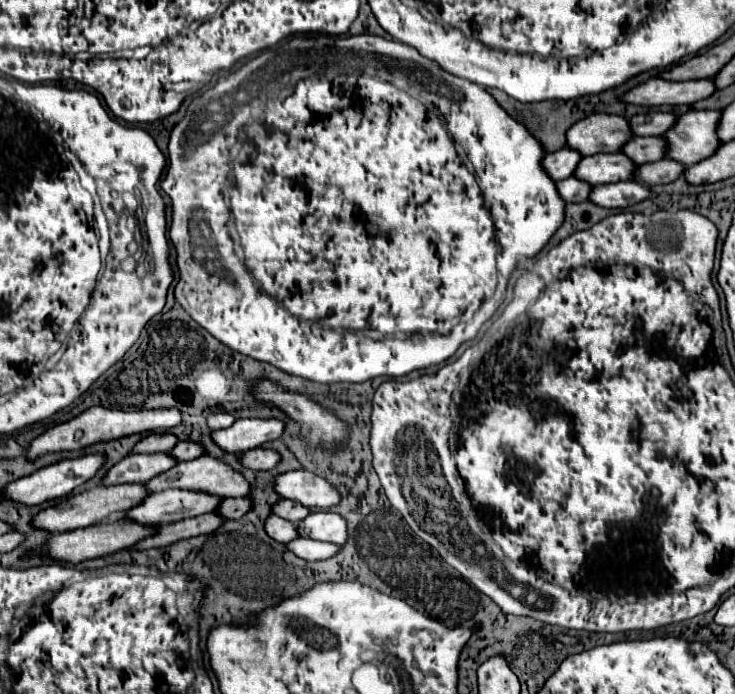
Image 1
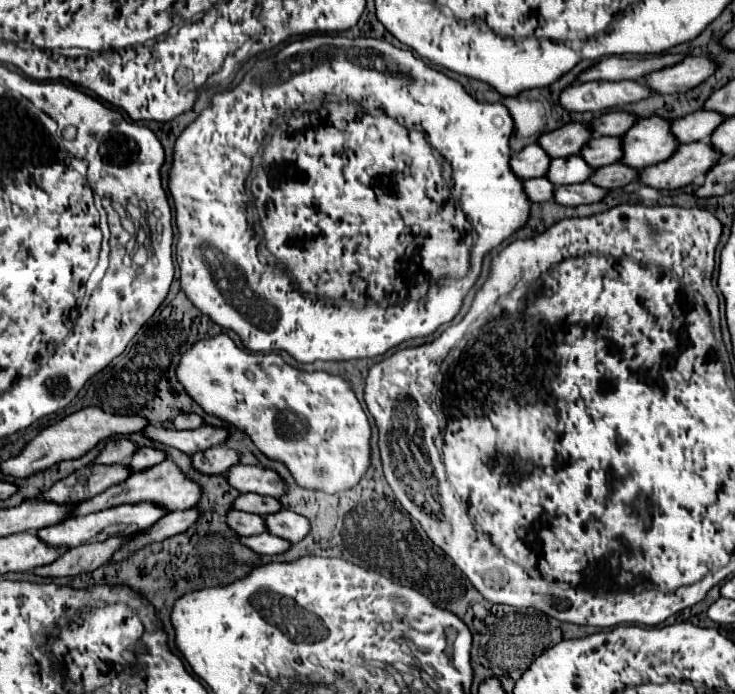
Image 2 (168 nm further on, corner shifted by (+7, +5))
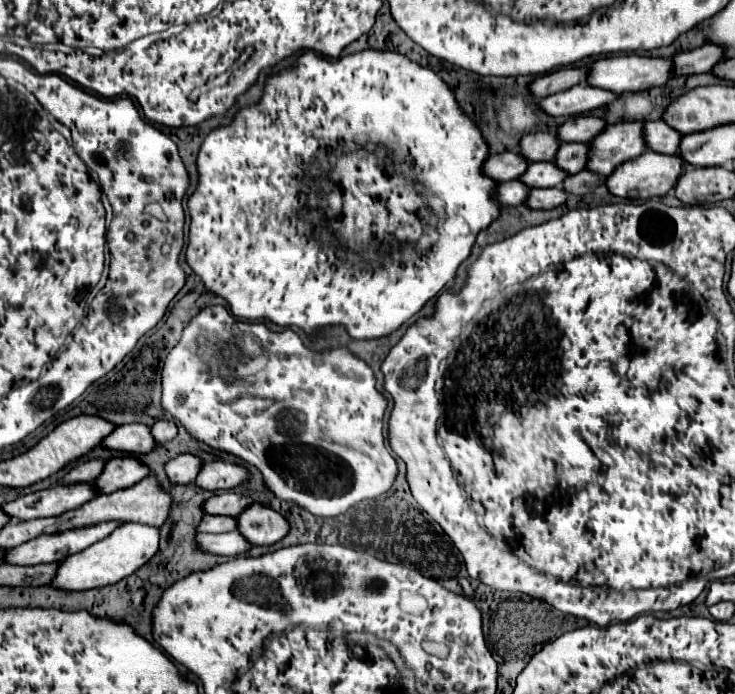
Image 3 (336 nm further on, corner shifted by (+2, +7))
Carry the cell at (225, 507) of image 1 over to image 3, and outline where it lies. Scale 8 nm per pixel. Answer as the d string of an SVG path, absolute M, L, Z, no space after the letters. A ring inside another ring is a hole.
M124 523L106 539L94 543L82 553L64 559L60 573L56 575L56 581L52 581L52 585L68 591L84 591L92 587L104 587L108 583L118 583L120 579L140 569L156 551L158 551L158 529L152 529L148 525Z

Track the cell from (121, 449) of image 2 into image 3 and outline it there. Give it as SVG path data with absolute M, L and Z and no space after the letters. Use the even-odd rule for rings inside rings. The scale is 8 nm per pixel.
M90 459L86 463L76 465L64 479L62 483L70 483L70 481L96 481L104 469L106 459Z

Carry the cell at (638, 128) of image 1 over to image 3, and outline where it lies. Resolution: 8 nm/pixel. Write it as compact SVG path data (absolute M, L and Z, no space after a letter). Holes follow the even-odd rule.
M578 115L578 117L570 117L560 129L558 129L558 137L566 143L570 141L592 141L594 137L598 137L604 129L606 129L606 119L602 117L592 117L592 115Z

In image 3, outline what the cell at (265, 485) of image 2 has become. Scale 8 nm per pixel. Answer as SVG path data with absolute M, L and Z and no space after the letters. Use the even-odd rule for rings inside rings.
M208 461L198 473L196 485L208 491L234 489L238 485L244 485L248 479L250 479L250 471L242 465L230 461Z

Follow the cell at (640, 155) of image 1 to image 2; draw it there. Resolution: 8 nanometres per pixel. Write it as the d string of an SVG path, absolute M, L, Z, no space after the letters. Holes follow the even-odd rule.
M593 135L587 141L587 145L583 145L583 151L579 151L579 155L585 159L587 165L591 165L593 169L599 169L603 165L611 165L611 163L617 163L617 159L621 159L623 151L619 143L621 143L619 137Z

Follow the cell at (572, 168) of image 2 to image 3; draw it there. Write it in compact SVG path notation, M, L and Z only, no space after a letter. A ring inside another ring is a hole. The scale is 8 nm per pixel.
M548 161L548 163L530 163L524 177L520 179L524 179L528 187L558 187L566 177L568 173L564 169L560 169L554 161Z

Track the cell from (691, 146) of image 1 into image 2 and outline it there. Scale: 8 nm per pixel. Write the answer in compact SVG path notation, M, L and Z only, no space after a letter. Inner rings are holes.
M659 117L639 119L621 137L623 157L619 163L633 169L645 169L649 165L661 163L663 159L669 159L679 145L669 131L669 123L671 121Z

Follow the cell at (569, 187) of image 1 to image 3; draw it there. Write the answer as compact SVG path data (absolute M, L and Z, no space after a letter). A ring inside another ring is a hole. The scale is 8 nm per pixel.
M520 179L504 181L498 187L498 197L502 205L524 205L528 195L530 195L530 187Z

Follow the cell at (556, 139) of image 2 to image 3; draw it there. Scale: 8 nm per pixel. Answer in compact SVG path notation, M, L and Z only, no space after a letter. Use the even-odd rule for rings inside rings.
M528 133L520 141L520 153L530 161L554 161L560 149L560 137L554 133Z

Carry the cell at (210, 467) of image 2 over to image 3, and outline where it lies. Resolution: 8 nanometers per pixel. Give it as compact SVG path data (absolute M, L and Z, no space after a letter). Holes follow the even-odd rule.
M180 453L178 457L166 463L166 473L172 483L194 483L196 471L200 471L204 461L192 453Z

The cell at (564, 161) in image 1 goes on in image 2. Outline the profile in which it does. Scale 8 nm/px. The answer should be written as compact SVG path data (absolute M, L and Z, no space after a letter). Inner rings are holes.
M527 145L519 153L511 155L511 171L519 175L519 179L533 179L543 177L549 167L549 157L539 145Z

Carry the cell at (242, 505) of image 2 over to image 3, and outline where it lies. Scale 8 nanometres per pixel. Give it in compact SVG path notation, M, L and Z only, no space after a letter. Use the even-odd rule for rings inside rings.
M222 493L222 495L214 495L204 503L204 513L210 515L232 515L238 517L238 513L242 513L246 507L250 507L254 503L252 497L246 497L242 493Z

